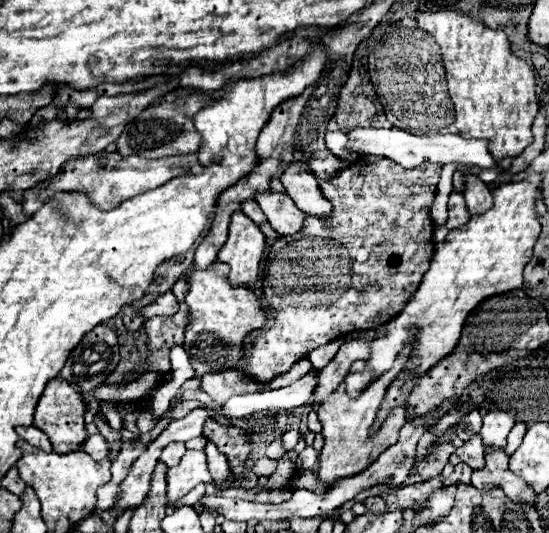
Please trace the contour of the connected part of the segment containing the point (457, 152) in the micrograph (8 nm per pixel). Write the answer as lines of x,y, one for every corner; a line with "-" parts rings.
356,127
354,131
346,133
348,143
346,149
356,153
356,155
378,155
378,157
388,157
392,161
396,161
402,167
418,167
420,163
472,163
478,165
480,169
496,169
496,161
492,159
490,151
488,151
488,143
482,139
464,139
462,135
412,135
408,131
402,129
376,129
376,127

